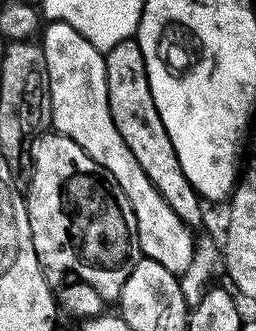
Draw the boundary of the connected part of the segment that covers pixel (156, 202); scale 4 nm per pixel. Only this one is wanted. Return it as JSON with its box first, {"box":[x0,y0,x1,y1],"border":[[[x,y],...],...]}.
{"box":[39,20,195,274],"border":[[[51,20],[44,25],[39,36],[41,53],[45,59],[45,78],[47,81],[47,112],[53,115],[52,131],[71,138],[83,149],[94,162],[104,168],[113,177],[114,185],[119,189],[128,211],[131,213],[132,223],[135,225],[135,244],[141,247],[140,255],[165,267],[174,274],[182,274],[192,262],[195,251],[195,237],[188,232],[186,221],[176,216],[169,203],[155,190],[155,186],[143,174],[139,162],[127,150],[119,130],[115,130],[115,122],[109,113],[109,99],[107,98],[107,78],[105,77],[105,57],[75,26],[67,26],[62,20]]]}

